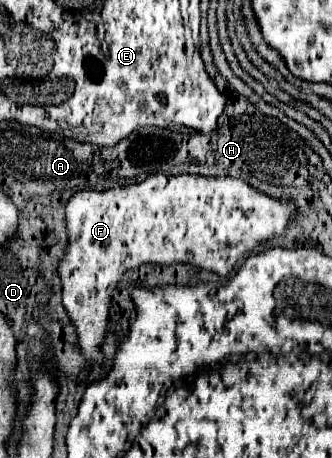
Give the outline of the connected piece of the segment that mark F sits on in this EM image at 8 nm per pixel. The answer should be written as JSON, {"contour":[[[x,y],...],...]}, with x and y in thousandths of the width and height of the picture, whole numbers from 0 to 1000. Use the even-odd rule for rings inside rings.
{"contour":[[[458,378],[428,400],[361,404],[325,417],[247,417],[229,421],[199,448],[205,548],[181,574],[187,605],[187,662],[205,675],[211,701],[241,736],[241,762],[265,788],[313,788],[301,766],[325,714],[325,653],[386,587],[422,574],[530,574],[572,570],[584,583],[614,583],[663,600],[687,600],[723,557],[783,539],[819,513],[861,504],[886,469],[873,439],[813,434],[807,426],[759,413],[741,395],[705,386],[608,386],[608,382],[500,382]]]}

